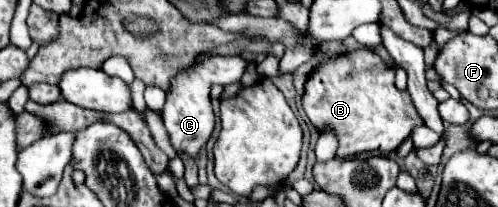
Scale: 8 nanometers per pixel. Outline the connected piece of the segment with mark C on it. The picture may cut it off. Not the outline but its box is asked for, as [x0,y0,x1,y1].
[162,54,246,158]

